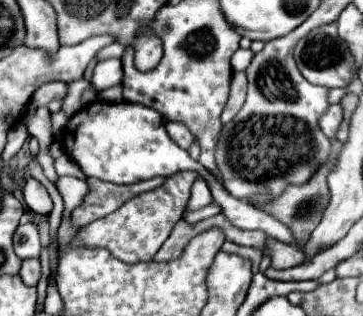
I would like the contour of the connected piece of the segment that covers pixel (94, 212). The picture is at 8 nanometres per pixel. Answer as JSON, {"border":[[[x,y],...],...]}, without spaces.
{"border":[[[87,177],[89,193],[83,197],[83,203],[73,209],[71,223],[73,227],[85,227],[91,221],[105,217],[113,213],[115,209],[119,209],[129,197],[161,185],[161,181],[163,177],[153,177],[149,181],[141,181],[133,185],[115,185],[109,181],[95,179],[95,177]]]}

